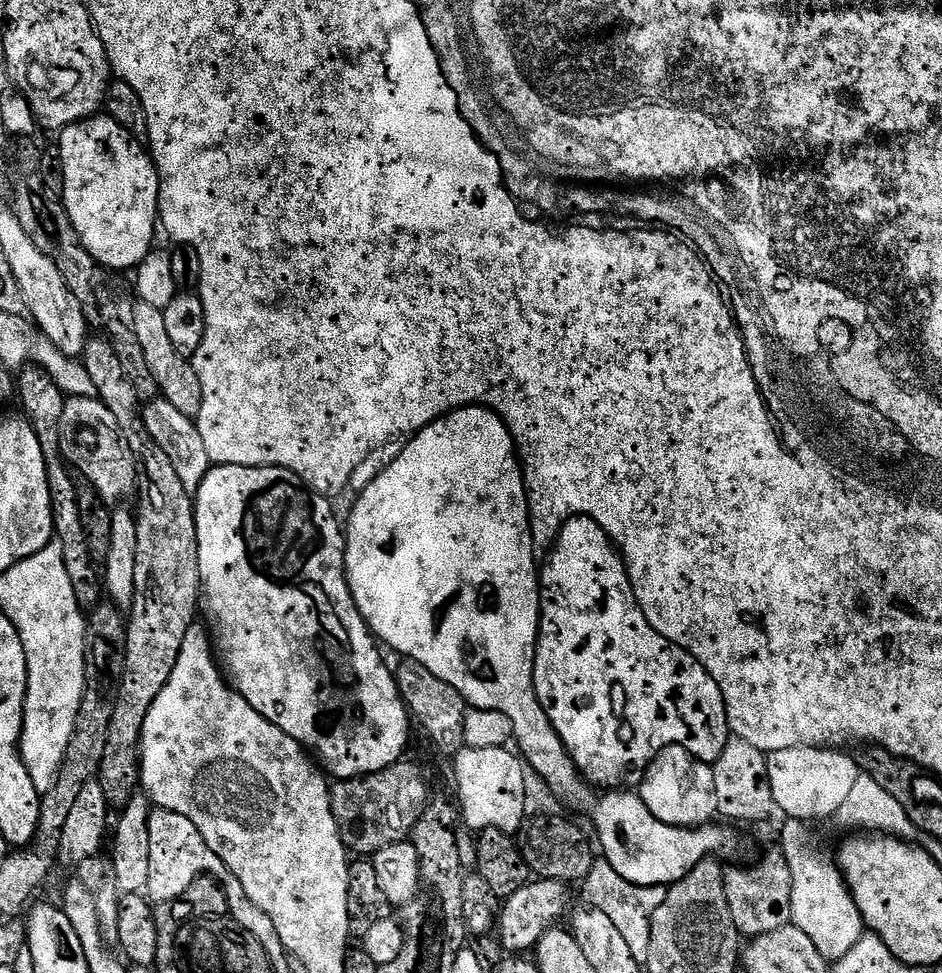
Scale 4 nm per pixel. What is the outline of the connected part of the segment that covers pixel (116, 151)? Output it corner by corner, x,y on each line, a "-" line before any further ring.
93,114
87,120
61,128
58,133
60,176
64,179
64,212
68,215
67,223
78,234
81,247
97,258
124,256
125,266
132,270
153,247
152,235
157,235
158,225
155,198
149,192
144,192
143,181
138,180
140,163
146,156
145,149
132,144
131,138
124,132
127,132
125,125
119,124
107,114

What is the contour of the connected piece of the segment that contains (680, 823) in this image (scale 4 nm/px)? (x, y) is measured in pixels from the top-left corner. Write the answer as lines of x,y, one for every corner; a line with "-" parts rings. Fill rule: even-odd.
669,744
656,753
651,764
644,769
642,779
638,795
646,810
650,810
658,822
666,822
675,828
699,828
711,816
717,815
712,765
702,763
682,746

